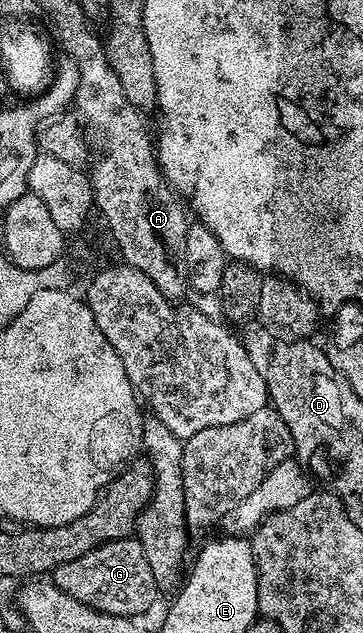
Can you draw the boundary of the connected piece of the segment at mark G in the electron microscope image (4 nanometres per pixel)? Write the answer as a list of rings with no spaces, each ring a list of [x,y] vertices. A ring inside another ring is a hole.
[[[133,536],[109,541],[88,551],[88,555],[80,555],[80,559],[72,559],[72,563],[64,563],[54,570],[52,580],[64,595],[80,599],[80,603],[98,613],[121,617],[142,615],[138,613],[144,612],[160,593],[156,579],[152,579],[152,567],[148,567],[148,559],[144,559],[144,547]]]

